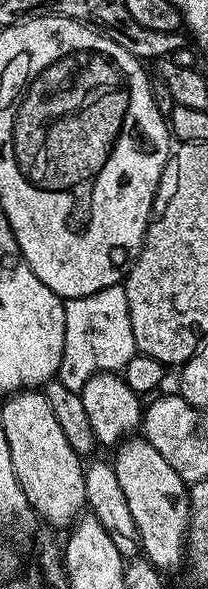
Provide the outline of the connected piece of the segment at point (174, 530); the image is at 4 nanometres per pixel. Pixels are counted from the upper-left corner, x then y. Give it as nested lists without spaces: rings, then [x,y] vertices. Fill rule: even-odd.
[[[129,436],[129,441],[124,446],[121,444],[115,450],[116,461],[114,460],[114,468],[116,470],[116,478],[120,484],[122,495],[126,495],[126,503],[130,503],[130,515],[134,515],[134,523],[140,532],[140,544],[142,553],[147,560],[151,561],[157,569],[166,571],[172,562],[180,555],[186,545],[186,532],[188,529],[188,489],[186,482],[179,477],[178,472],[166,463],[166,459],[155,450],[154,446],[143,436]]]

